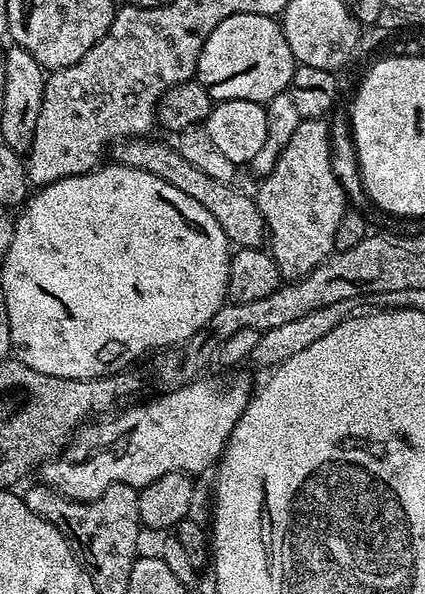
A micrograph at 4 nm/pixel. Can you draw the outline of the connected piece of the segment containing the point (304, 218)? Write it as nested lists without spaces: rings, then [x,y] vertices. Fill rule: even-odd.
[[[326,118],[301,119],[293,137],[281,149],[276,164],[268,175],[262,176],[259,192],[254,192],[255,204],[267,226],[269,254],[275,260],[280,276],[284,280],[299,280],[323,263],[335,251],[335,234],[341,217],[349,210],[347,194],[341,189],[331,164],[331,128]]]

